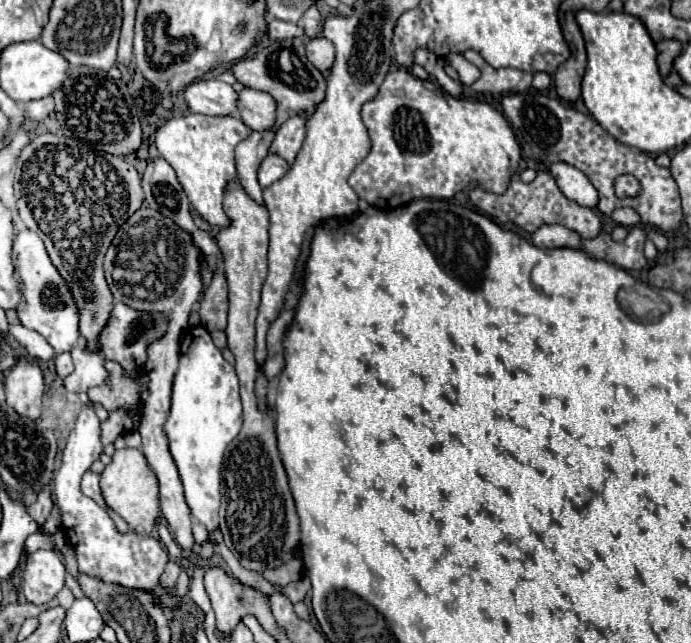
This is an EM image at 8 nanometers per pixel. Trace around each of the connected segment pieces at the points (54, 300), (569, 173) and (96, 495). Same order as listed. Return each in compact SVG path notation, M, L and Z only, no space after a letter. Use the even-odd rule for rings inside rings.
M22 230L14 238L12 248L12 264L16 266L16 274L20 278L20 294L22 300L16 306L16 312L20 316L20 324L40 332L56 352L70 350L80 334L78 334L78 314L72 300L72 294L58 274L58 270L52 266L48 252L40 240L40 236L32 230ZM30 310L30 312L28 312Z
M544 162L544 164L550 168L556 184L560 186L560 190L564 192L566 198L578 202L580 206L596 208L598 192L592 186L592 182L588 180L588 176L584 176L580 170L576 170L570 164L564 164L564 162Z
M87 471L81 480L81 491L84 492L88 498L92 498L92 500L98 503L104 510L107 510L99 483L100 475Z

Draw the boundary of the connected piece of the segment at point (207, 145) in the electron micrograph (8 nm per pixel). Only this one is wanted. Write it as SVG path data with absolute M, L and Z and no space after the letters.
M184 114L166 120L156 130L156 148L164 156L182 184L192 208L210 224L228 226L228 218L222 210L222 194L230 180L236 178L234 148L250 134L250 128L236 116L204 116Z

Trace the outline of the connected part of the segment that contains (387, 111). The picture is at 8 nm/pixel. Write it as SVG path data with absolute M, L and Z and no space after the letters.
M404 68L388 72L378 94L362 106L362 120L370 132L372 150L350 174L348 184L360 198L382 210L402 206L414 198L450 200L472 180L488 192L502 194L520 162L520 146L514 132L496 108L478 100L454 98L444 90L428 90L420 78L412 76Z

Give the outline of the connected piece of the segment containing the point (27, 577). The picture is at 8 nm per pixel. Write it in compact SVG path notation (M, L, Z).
M36 550L22 572L24 596L32 604L48 604L64 586L64 566L52 550Z

